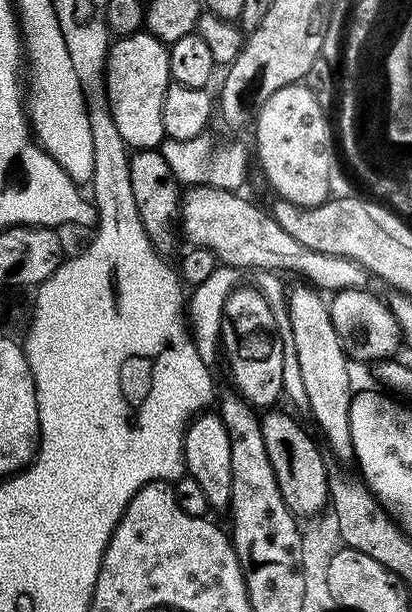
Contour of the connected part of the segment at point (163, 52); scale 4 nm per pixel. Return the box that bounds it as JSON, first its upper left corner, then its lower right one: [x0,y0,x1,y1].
[106,31,171,150]

